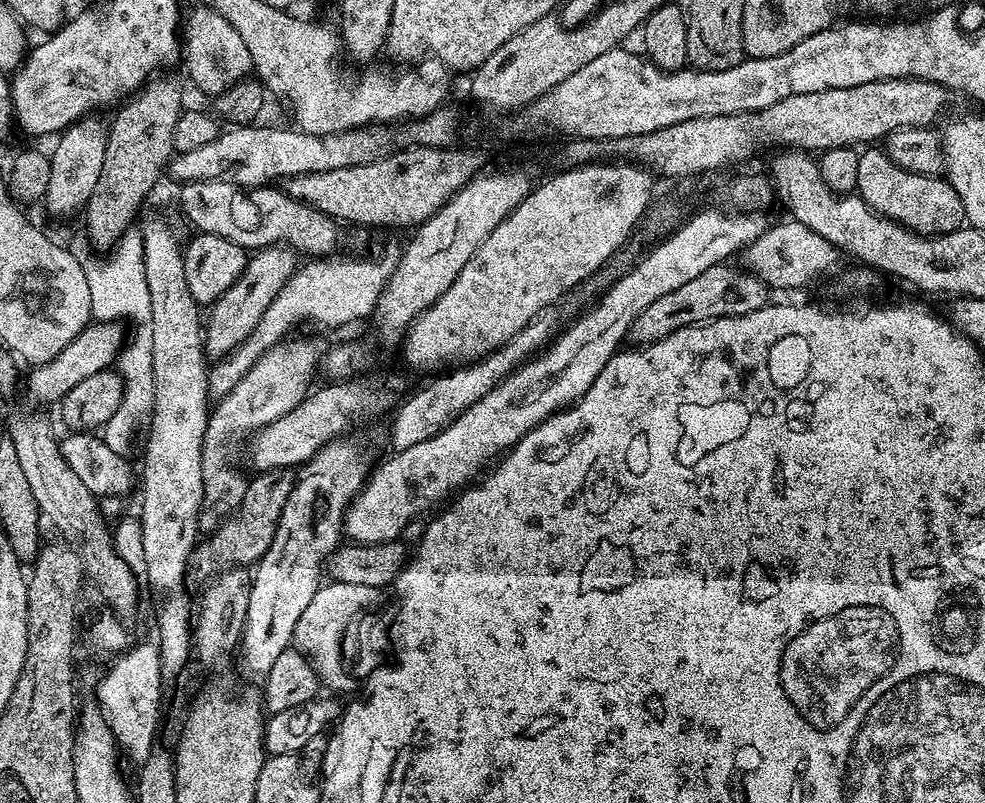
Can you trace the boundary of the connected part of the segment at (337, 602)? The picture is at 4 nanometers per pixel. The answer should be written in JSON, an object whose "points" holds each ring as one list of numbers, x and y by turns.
{"points":[[330,580,323,583,313,598,310,598,292,635,293,647,311,662,321,685,336,692,350,692,356,686,353,676,344,668,346,659,342,654,342,643,350,628,346,618,346,583]]}

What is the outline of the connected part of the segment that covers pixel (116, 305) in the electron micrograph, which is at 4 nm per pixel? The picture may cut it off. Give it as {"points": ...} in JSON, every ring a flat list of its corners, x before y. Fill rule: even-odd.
{"points":[[129,230,120,237,112,252,103,260,92,256,83,261,86,282,90,282,90,306,100,322,129,322,147,325,150,321,150,290,144,273,144,244,139,231]]}

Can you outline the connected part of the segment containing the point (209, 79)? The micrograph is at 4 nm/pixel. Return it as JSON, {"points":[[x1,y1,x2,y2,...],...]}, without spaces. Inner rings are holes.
{"points":[[198,6,194,9,192,13,187,13,186,19,182,24,182,64,188,67,188,76,201,88,204,92,209,92,210,95,216,96,219,92,224,92,229,88,229,90,235,89,236,83,242,79,245,79,253,71,252,59,250,58,250,50,246,50,246,42,242,42,242,34,238,34,238,30,234,30,234,26,229,20,224,18,222,14,218,14,215,8,207,8,205,6]]}

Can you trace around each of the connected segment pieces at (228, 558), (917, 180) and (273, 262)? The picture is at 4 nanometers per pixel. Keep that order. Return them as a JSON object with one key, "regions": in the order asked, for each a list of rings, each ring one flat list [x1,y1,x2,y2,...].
{"regions":[[[278,468,259,471,247,486,246,494,235,513,234,528,224,536,222,529,213,529,206,540,197,541,190,554,185,579,189,585,205,585,217,572,234,567,248,568,259,563,262,554,269,549,277,530,282,510,295,488,295,471,290,468]],[[872,146,860,152,856,183,856,192,875,212,889,216,921,236,941,236,965,223,962,198,958,198,954,186,947,179,919,176,910,170,902,170,902,166,888,157,887,151,880,149,879,152,876,148]],[[282,244,261,248,249,255,248,265,242,270,234,286,230,286,230,290,226,290,226,294,222,294,222,298,211,305,209,312,212,313,209,316,207,313,203,333,204,351,209,357,228,357,250,335,286,281,295,275,298,269,296,259,297,253]]]}

